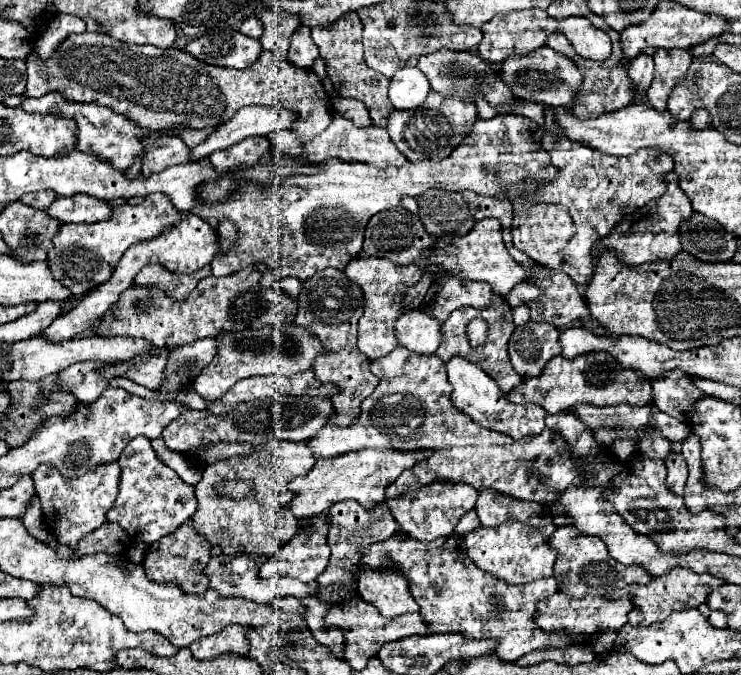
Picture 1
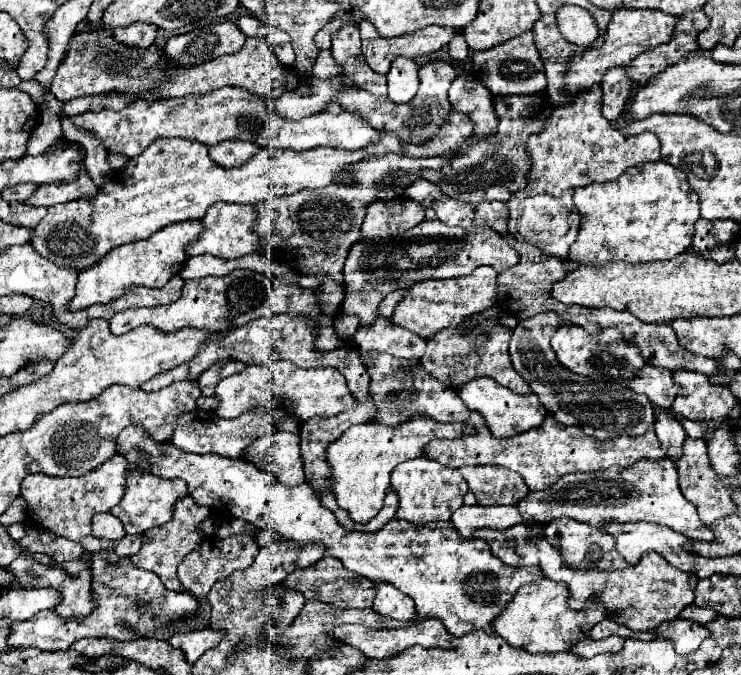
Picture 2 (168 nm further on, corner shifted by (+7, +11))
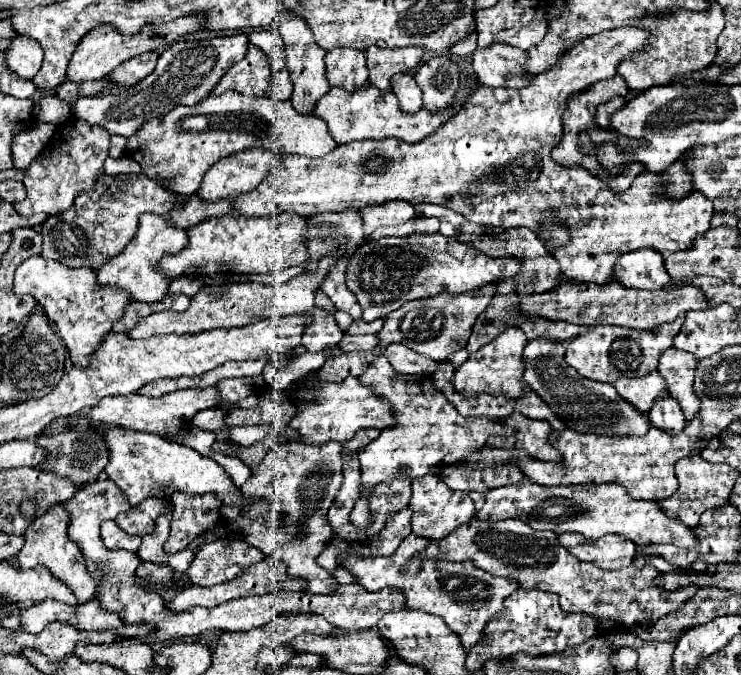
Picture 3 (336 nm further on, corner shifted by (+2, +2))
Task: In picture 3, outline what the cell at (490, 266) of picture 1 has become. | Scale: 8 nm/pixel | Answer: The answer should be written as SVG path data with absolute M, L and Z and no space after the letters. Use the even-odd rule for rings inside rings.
M414 233L408 237L384 237L366 241L348 261L346 285L354 291L364 309L362 319L374 321L386 317L394 309L394 301L412 301L434 297L438 293L464 293L480 289L486 283L504 277L516 277L522 271L522 261L516 257L492 259L474 247L466 247L452 237L440 233Z

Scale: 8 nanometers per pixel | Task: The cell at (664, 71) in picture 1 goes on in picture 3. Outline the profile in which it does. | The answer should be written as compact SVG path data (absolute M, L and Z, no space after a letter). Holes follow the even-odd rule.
M716 3L708 11L680 9L660 21L646 17L644 29L652 31L652 35L654 35L654 39L648 43L648 49L626 57L617 69L618 75L622 75L631 89L625 96L627 102L634 97L634 90L639 93L655 85L668 85L676 77L710 67L712 57L716 55L716 37L724 29L724 13L722 13L720 5L716 5Z

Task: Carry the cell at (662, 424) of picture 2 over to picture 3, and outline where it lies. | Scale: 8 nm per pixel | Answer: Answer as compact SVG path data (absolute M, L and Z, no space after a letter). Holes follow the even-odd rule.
M670 395L660 397L660 401L656 401L652 411L648 413L648 419L650 419L650 423L654 427L658 427L658 429L662 429L662 431L666 431L670 435L678 435L686 425L678 401L672 399Z

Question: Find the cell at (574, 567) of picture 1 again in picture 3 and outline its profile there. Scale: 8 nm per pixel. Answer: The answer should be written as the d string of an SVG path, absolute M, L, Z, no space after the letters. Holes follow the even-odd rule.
M562 533L558 535L558 541L580 561L588 561L608 571L632 565L636 555L636 545L626 537L616 535L604 535L596 541L588 541L580 537L580 533Z

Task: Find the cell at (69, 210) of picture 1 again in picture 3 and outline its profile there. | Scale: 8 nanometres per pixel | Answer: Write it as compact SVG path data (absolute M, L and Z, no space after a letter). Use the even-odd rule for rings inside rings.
M70 117L68 121L60 123L52 141L28 167L22 179L28 197L20 201L20 205L14 205L14 209L20 211L22 215L34 215L34 213L58 215L70 209L74 205L74 199L80 193L92 191L96 181L104 175L102 165L104 159L108 157L108 137L110 135L104 129L90 127L78 121L76 117Z

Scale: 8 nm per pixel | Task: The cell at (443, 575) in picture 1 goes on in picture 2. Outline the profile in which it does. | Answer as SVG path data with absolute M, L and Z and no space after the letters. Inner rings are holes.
M127 426L117 438L117 454L125 456L129 468L137 468L143 462L139 456L141 452L147 454L151 474L167 480L185 480L189 496L193 496L199 506L217 512L221 508L221 512L243 518L261 530L275 530L289 540L323 544L327 554L339 558L347 570L373 584L393 584L397 590L411 596L421 618L439 618L453 636L465 636L479 628L493 632L491 620L515 596L519 586L543 578L537 566L505 566L489 552L485 540L459 538L450 521L415 526L393 518L379 532L349 532L335 520L331 510L319 504L319 498L309 484L283 486L269 472L251 468L247 460L231 460L215 454L189 454L175 448L171 442L151 440L143 426Z

